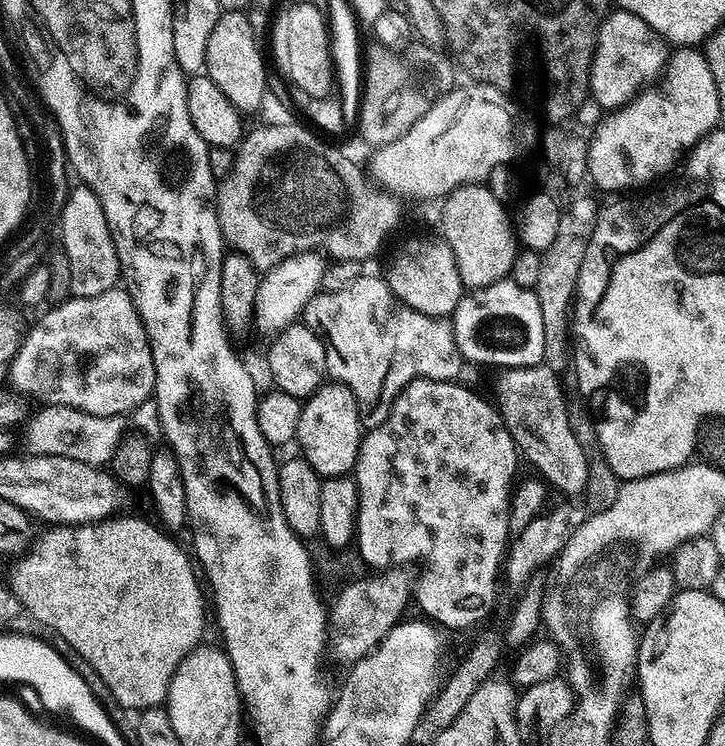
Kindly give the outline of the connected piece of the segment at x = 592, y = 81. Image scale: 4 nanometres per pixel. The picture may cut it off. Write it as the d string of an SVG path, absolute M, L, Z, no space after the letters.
M623 10L609 11L598 30L592 74L588 78L591 99L596 99L604 110L623 108L663 73L669 55L670 48L666 41L649 24L642 22L638 14Z

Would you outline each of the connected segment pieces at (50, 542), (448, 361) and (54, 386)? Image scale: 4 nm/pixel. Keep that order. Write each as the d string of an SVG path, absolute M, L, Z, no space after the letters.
M117 514L117 515L115 515L115 516L113 516L113 517L111 517L111 518L109 518L109 519L107 519L107 520L98 520L98 521L96 521L96 523L95 523L95 524L57 524L57 525L55 525L55 526L48 526L48 527L45 527L45 529L46 529L46 530L45 530L45 532L44 532L44 533L42 533L42 534L41 534L41 536L40 536L40 533L39 533L39 535L37 535L37 536L36 536L36 537L35 537L35 539L33 539L33 540L32 540L32 541L31 541L31 544L30 544L30 547L29 547L29 548L28 548L28 549L27 549L27 551L25 551L25 552L24 552L24 553L23 553L23 555L21 555L21 556L20 556L20 557L19 557L19 559L17 559L17 560L16 560L16 561L15 561L15 563L16 563L16 562L17 562L17 564L16 564L16 565L14 565L14 566L13 566L13 568L12 568L12 573L10 573L10 574L9 574L9 576L8 576L8 577L6 577L6 583L7 583L7 585L8 585L8 587L9 587L9 588L11 588L11 590L12 590L12 593L13 593L13 594L15 594L15 595L16 595L16 597L17 597L17 598L18 598L18 602L19 602L19 603L20 603L20 606L21 606L21 609L23 609L23 611L24 611L24 612L25 612L25 613L27 613L27 615L28 615L28 612L29 612L29 614L30 614L30 615L32 615L32 616L33 616L33 618L34 618L34 619L36 619L36 620L37 620L37 622L38 622L38 623L40 623L40 624L41 624L41 626L42 626L42 627L44 627L44 628L49 628L49 630L50 630L50 631L52 631L52 632L57 632L57 634L58 634L58 635L60 635L60 636L61 636L61 638L62 638L62 639L64 639L64 640L65 640L65 642L66 642L66 643L68 643L68 644L69 644L69 646L70 646L70 647L72 647L72 648L73 648L73 650L74 650L74 651L76 651L76 652L77 652L77 654L78 654L78 655L80 655L80 656L81 656L81 658L82 658L82 659L84 659L84 660L85 660L85 662L86 662L86 663L88 663L88 664L89 664L89 666L90 666L90 667L92 667L92 668L93 668L93 670L94 670L94 671L96 671L96 676L97 676L97 678L98 678L98 679L100 679L100 680L101 680L101 682L102 682L102 683L104 683L104 684L105 684L105 686L106 686L106 687L108 687L108 692L109 692L109 694L110 694L110 695L112 695L112 696L113 696L113 698L114 698L114 699L116 699L116 700L117 700L117 702L118 702L118 703L120 703L120 704L121 704L121 706L122 706L122 707L124 707L124 708L136 708L136 709L135 709L135 710L143 710L143 709L145 709L145 708L155 708L155 707L157 707L157 706L160 706L160 705L163 705L163 704L164 704L164 703L165 703L165 701L167 701L167 698L168 698L168 691L169 691L169 690L170 690L170 682L171 682L171 681L172 681L172 679L173 679L173 678L174 678L174 674L175 674L175 673L176 673L176 671L177 671L177 670L178 670L178 666L179 666L179 665L180 665L180 663L182 663L182 662L183 662L183 661L184 661L184 660L185 660L185 658L186 658L186 657L188 657L188 655L189 655L189 654L190 654L190 653L191 653L191 652L192 652L192 651L194 651L194 649L196 649L196 648L199 648L199 647L201 647L201 644L202 644L202 641L203 641L203 640L200 640L200 639L202 639L202 638L203 638L203 636L204 636L204 600L205 600L205 604L206 604L206 596L205 596L205 593L204 593L204 596L203 596L203 594L202 594L202 593L200 593L200 584L199 584L199 582L198 582L198 581L196 581L196 572L197 572L197 569L196 569L196 568L195 568L195 567L194 567L194 564L193 564L193 561L192 561L192 560L191 560L191 559L190 559L190 556L189 556L189 553L188 553L188 552L187 552L187 551L185 551L185 552L186 552L186 553L184 553L184 552L183 552L183 550L182 550L182 549L180 549L180 548L179 548L179 546L178 546L178 545L176 545L176 544L175 544L175 542L174 542L174 541L172 541L172 540L171 540L171 538L170 538L170 537L168 537L168 536L171 536L171 535L169 535L169 533L168 533L168 532L167 532L167 531L165 531L165 529L164 529L164 528L163 528L163 527L160 527L160 526L157 526L157 525L156 525L156 524L155 524L155 523L153 523L153 524L154 524L154 525L152 525L152 524L151 524L151 522L150 522L150 521L148 521L148 520L143 520L143 518L142 518L142 517L140 517L140 516L124 516L124 515L125 515L125 514Z
M362 274L346 290L319 291L304 306L302 322L324 344L326 350L327 375L335 383L346 385L354 394L360 407L365 429L377 428L392 409L398 394L412 380L455 381L460 372L462 357L458 342L454 338L451 319L443 316L427 316L406 306L388 289L387 279Z
M123 287L93 296L72 296L48 310L29 332L27 329L12 360L10 384L15 391L33 401L40 400L41 405L61 404L98 416L123 417L124 412L135 413L140 405L153 399L156 375L148 335L131 295Z

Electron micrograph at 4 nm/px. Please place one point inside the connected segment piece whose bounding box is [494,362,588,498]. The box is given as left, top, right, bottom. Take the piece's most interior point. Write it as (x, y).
(530, 400)

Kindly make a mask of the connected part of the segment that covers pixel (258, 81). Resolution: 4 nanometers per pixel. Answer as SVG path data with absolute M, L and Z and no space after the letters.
M243 11L221 12L210 33L210 40L206 42L204 72L244 114L254 111L264 100L264 56L256 40L258 34L250 26L247 11Z

